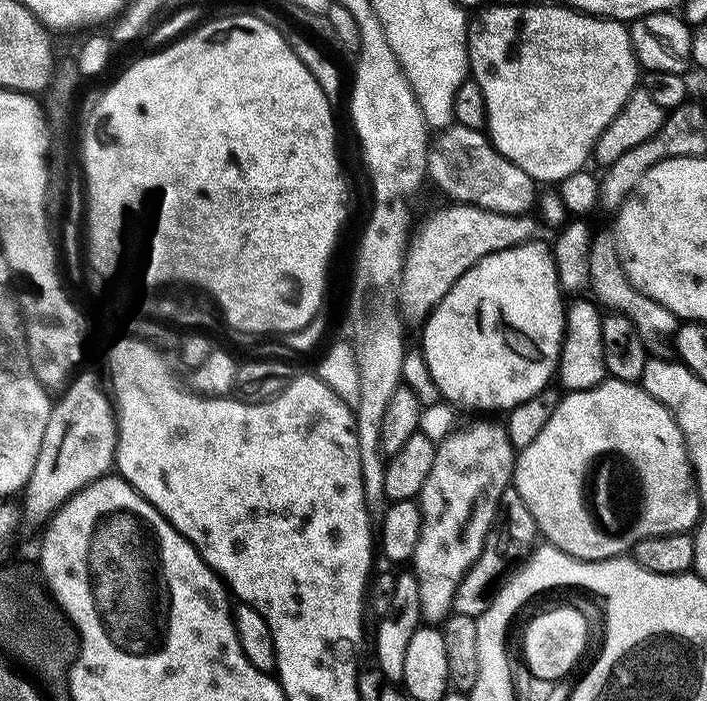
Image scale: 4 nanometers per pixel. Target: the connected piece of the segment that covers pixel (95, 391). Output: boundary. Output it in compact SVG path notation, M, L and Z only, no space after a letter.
M94 372L81 373L61 395L62 400L55 403L34 473L22 493L26 524L49 523L80 490L115 469L119 424L113 399L99 380Z

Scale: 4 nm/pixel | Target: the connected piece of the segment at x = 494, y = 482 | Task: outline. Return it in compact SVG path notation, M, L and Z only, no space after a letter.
M492 418L477 420L480 420L477 424L457 427L450 438L438 445L434 470L430 470L430 478L426 478L426 486L422 486L418 497L422 510L422 539L410 564L418 578L420 606L428 622L443 622L453 615L458 586L482 558L492 527L496 525L496 515L500 513L502 494L506 494L506 490L514 484L518 450L508 436L507 427L503 423L495 424Z

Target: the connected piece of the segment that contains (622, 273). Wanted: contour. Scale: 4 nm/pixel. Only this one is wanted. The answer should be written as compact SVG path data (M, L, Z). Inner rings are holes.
M597 235L593 239L592 253L590 254L590 278L592 279L590 292L598 301L599 307L609 313L630 318L630 322L634 322L638 334L642 334L642 342L646 342L649 357L671 361L677 351L678 321L676 316L670 314L670 310L666 310L666 306L658 306L658 302L654 302L654 298L646 298L646 294L642 294L634 286L634 282L630 282L616 245L615 235Z

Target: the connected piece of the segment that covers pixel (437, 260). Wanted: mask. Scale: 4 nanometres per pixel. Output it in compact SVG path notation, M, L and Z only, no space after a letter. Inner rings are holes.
M451 206L436 212L424 224L424 229L419 229L414 241L408 249L404 262L404 272L400 276L398 285L398 303L404 319L409 325L423 325L435 311L436 307L454 290L454 286L474 266L478 266L487 256L493 256L499 252L505 252L511 248L520 248L524 244L531 244L537 239L536 236L542 229L539 219L532 220L527 216L503 216L497 212L487 212L485 208L474 208L471 206Z

